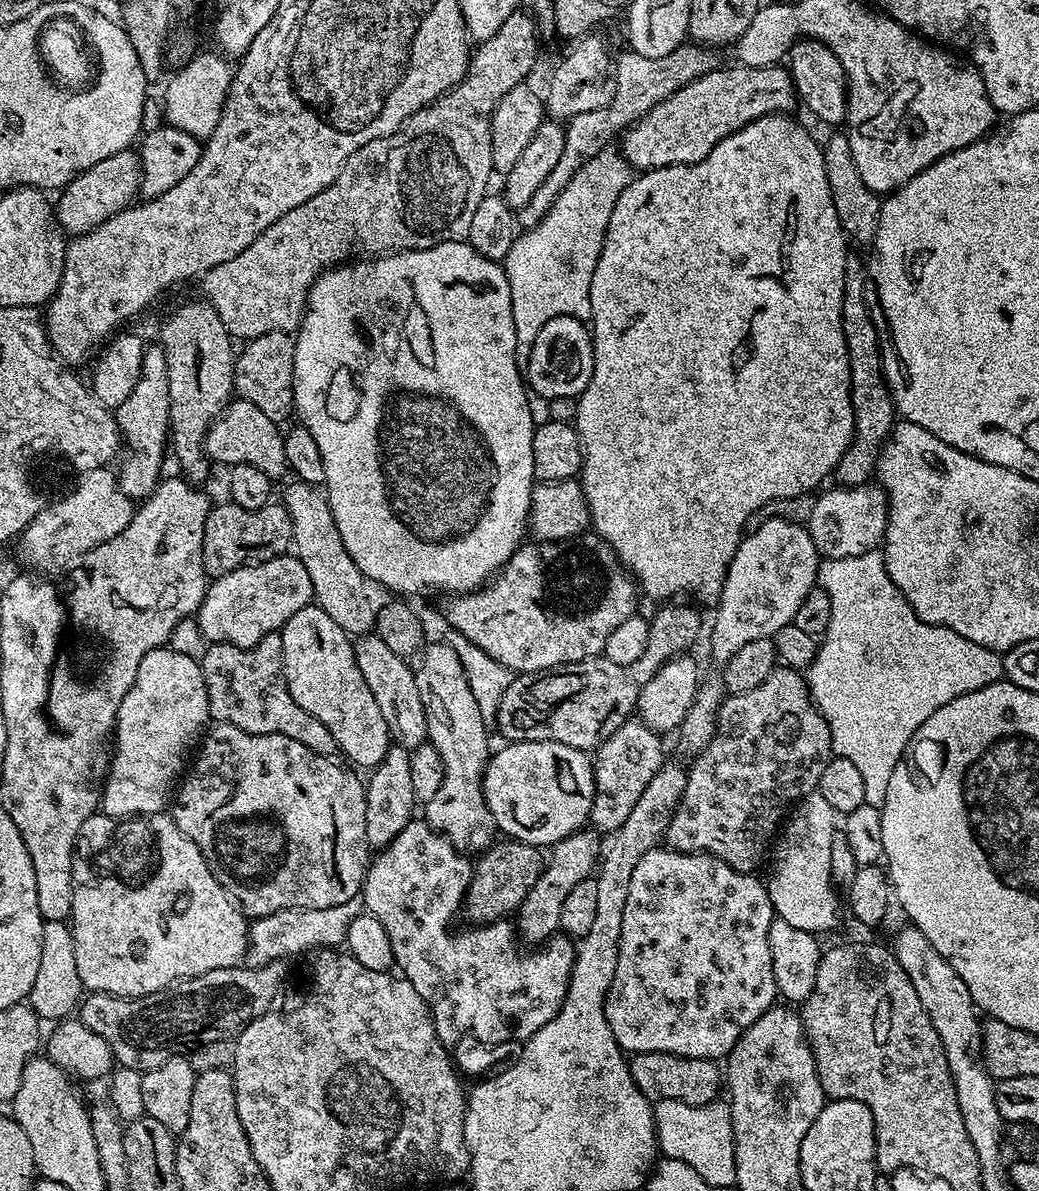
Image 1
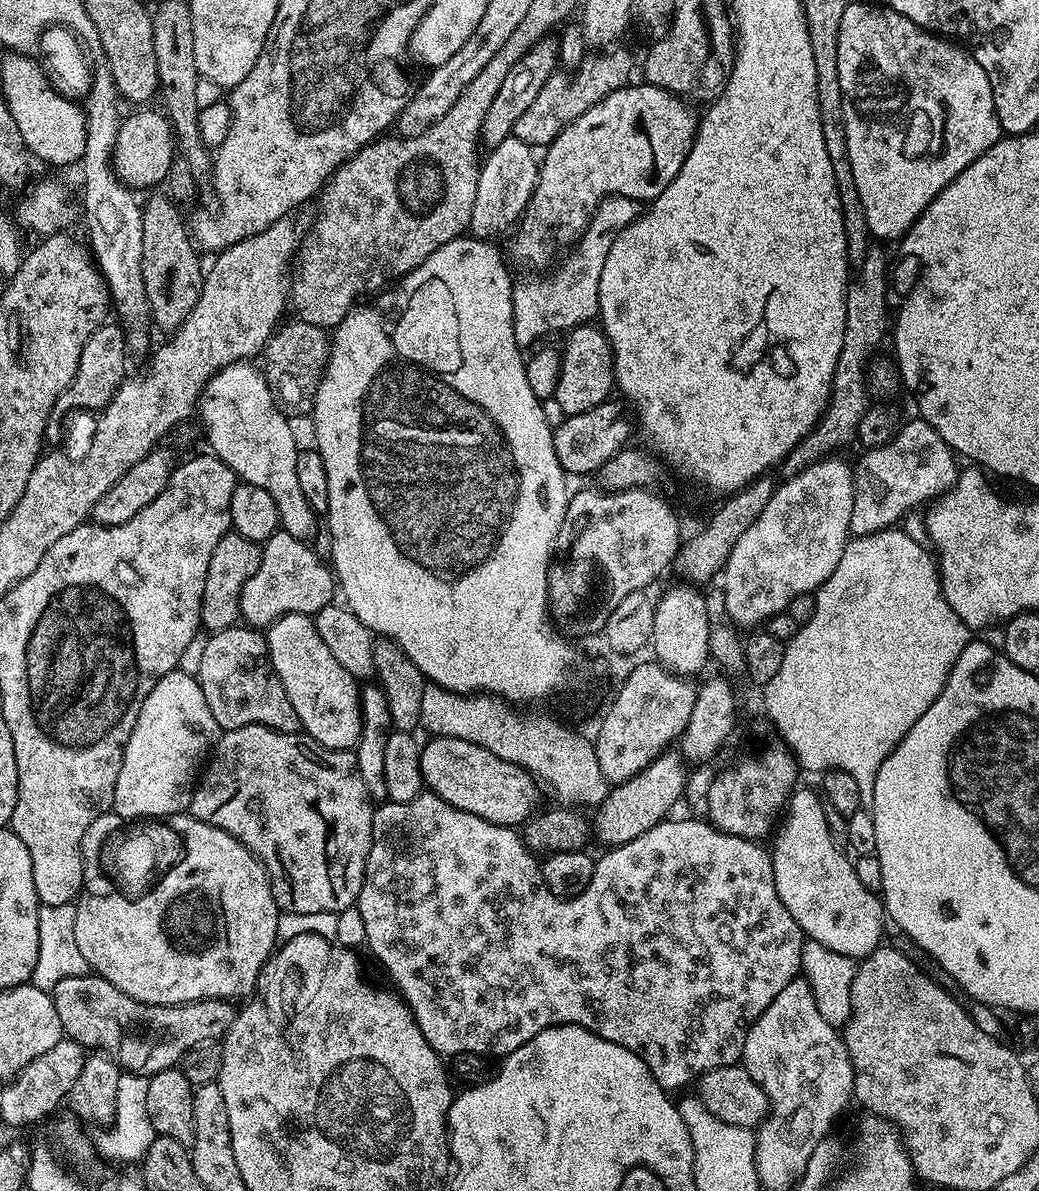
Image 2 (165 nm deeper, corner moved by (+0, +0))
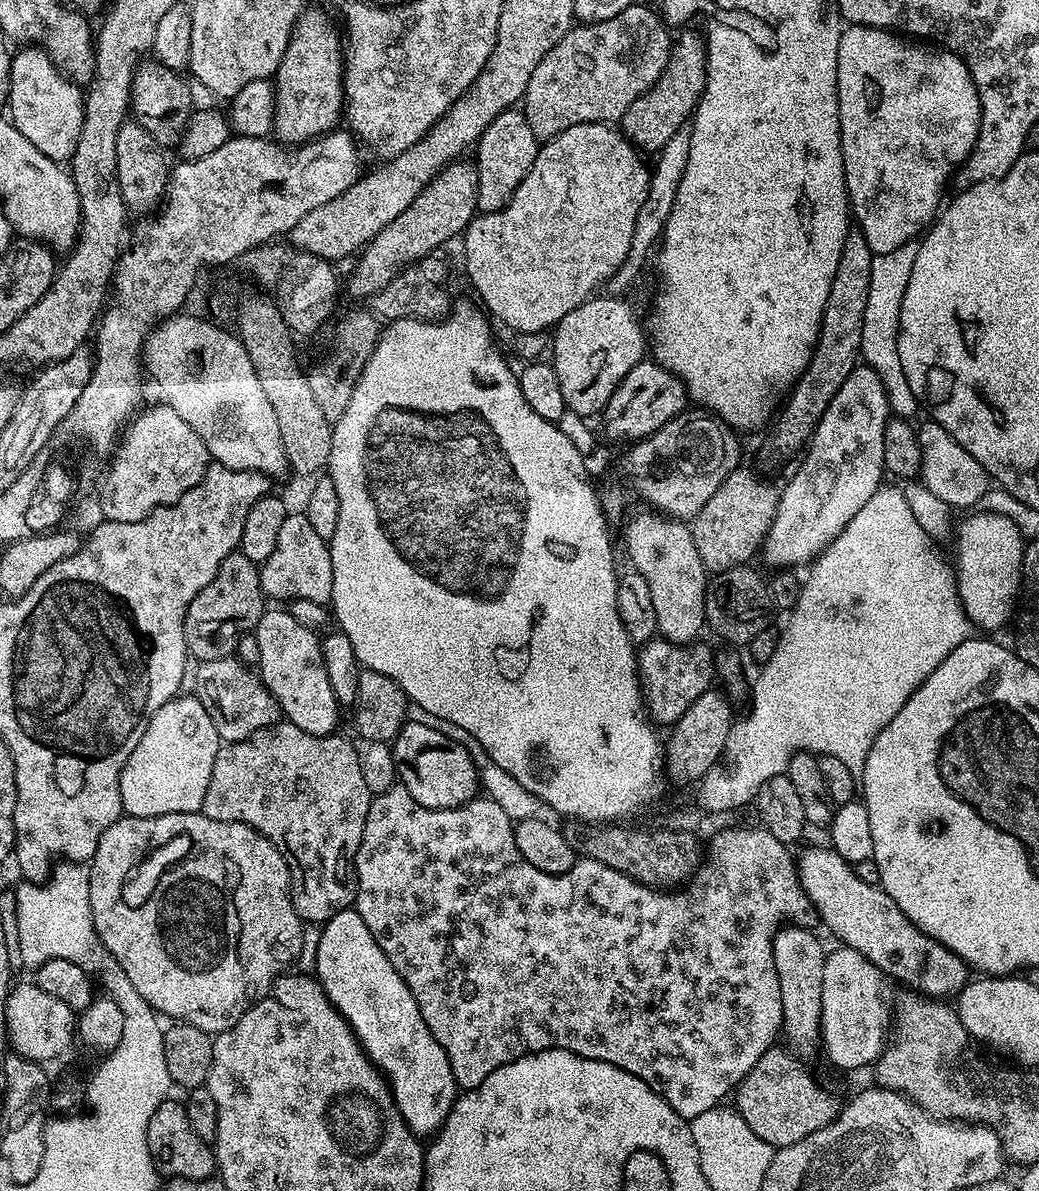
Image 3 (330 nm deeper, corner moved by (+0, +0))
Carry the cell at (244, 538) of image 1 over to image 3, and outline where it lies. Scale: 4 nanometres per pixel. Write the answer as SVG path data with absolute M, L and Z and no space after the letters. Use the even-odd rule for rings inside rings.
M240 551L231 552L218 566L218 574L196 595L186 610L184 633L191 659L196 662L221 660L235 653L240 636L255 633L266 610L266 597L260 589L260 569Z

